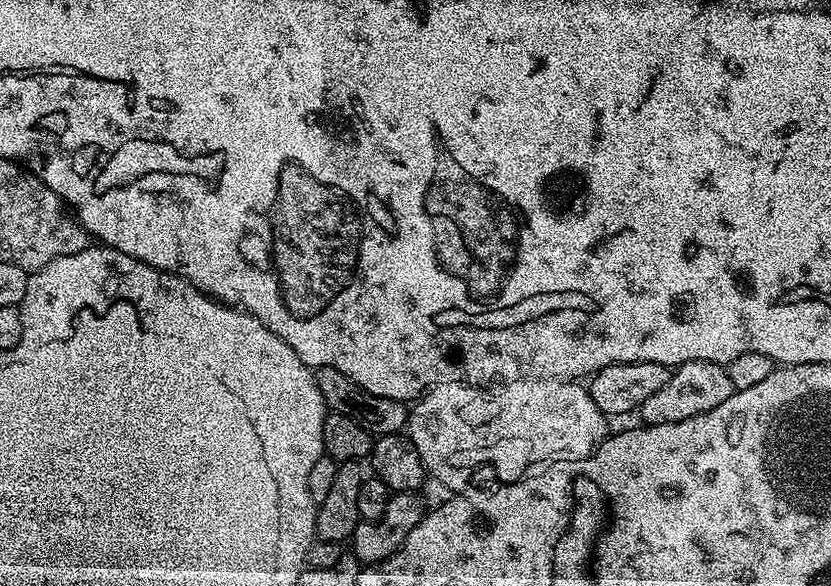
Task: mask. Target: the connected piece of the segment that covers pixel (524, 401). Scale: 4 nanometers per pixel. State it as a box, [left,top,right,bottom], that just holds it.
[406,380,609,494]

